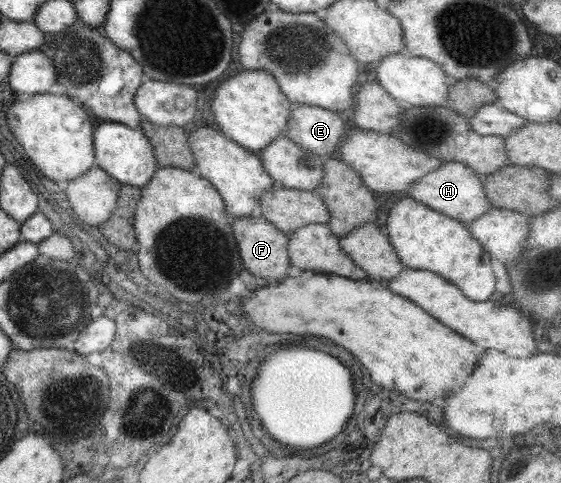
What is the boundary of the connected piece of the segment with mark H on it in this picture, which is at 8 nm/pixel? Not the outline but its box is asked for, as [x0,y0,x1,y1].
[404,162,491,225]

